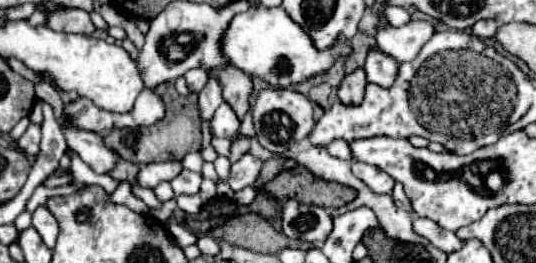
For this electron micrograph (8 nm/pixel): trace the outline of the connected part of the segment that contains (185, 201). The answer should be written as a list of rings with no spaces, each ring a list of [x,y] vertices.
[[[179,195],[177,207],[185,213],[199,213],[201,207],[203,207],[203,201],[201,201],[199,195]]]

